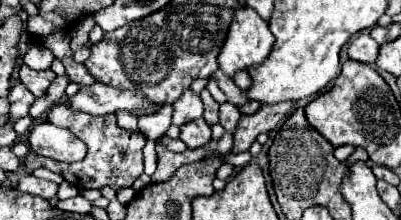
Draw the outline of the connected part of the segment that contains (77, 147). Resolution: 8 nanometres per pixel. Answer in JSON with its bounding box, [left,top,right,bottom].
[29,122,87,162]

